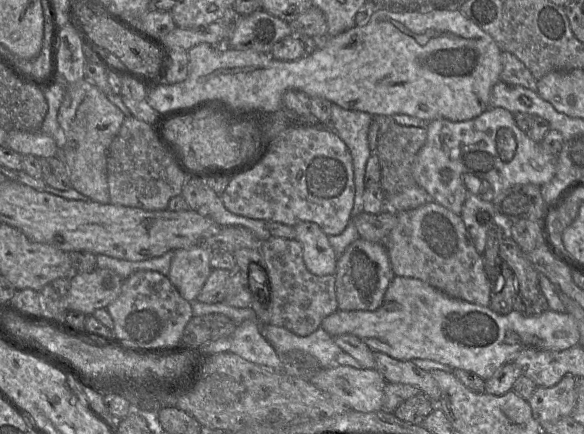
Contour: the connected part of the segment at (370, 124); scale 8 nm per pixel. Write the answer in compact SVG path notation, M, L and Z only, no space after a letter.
M332 103L330 128L344 141L352 157L355 184L354 204L351 211L352 218L364 211L363 193L366 188L364 183L365 168L369 156L376 150L379 125L374 120L374 117L367 112L346 110Z

